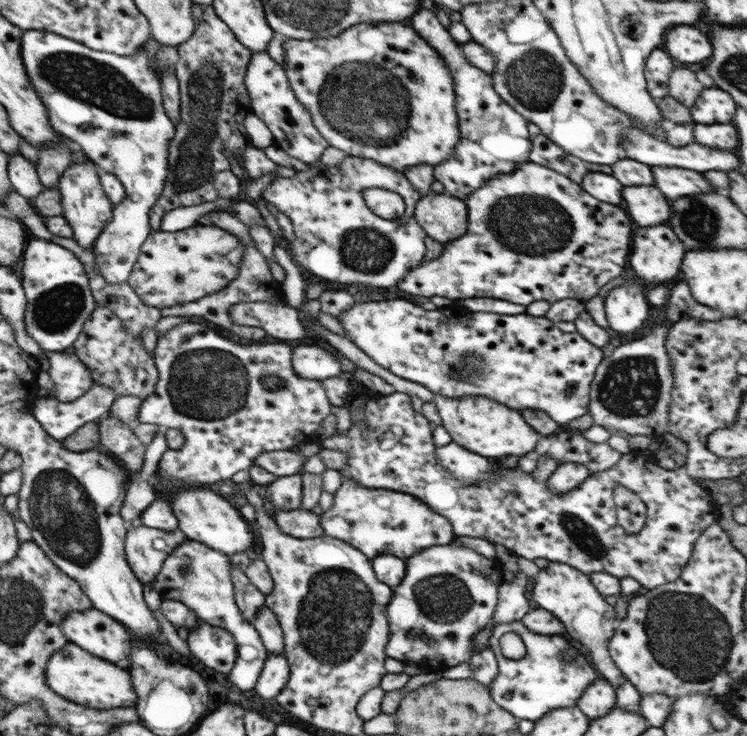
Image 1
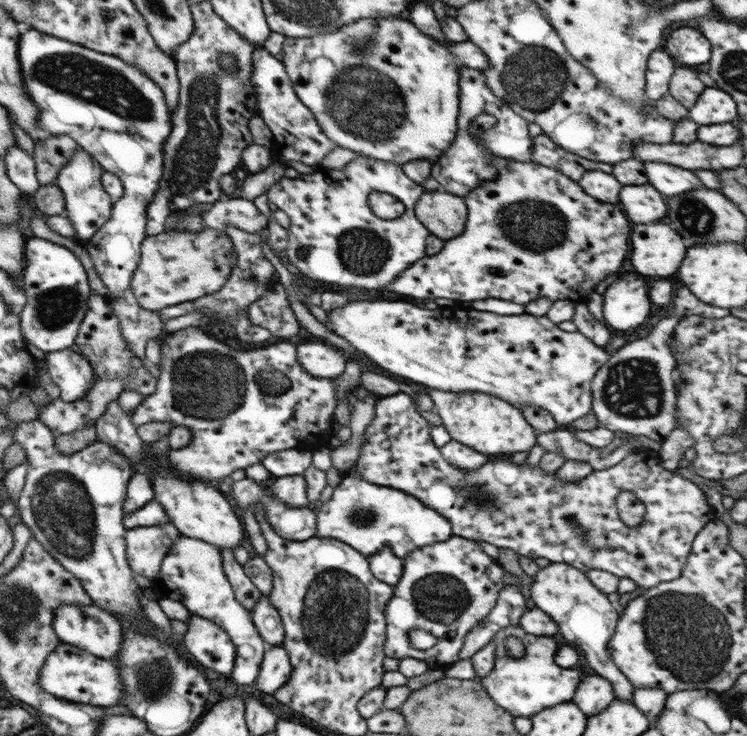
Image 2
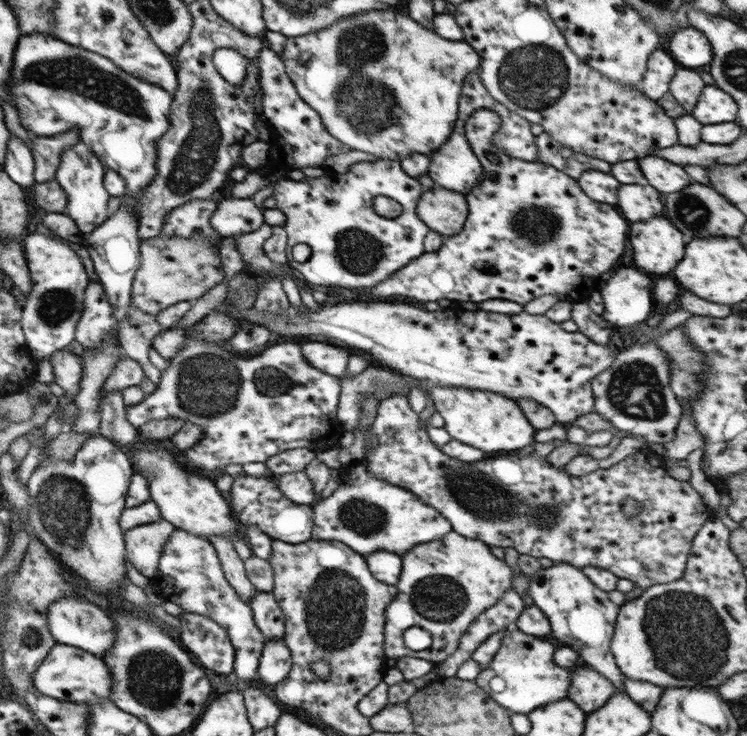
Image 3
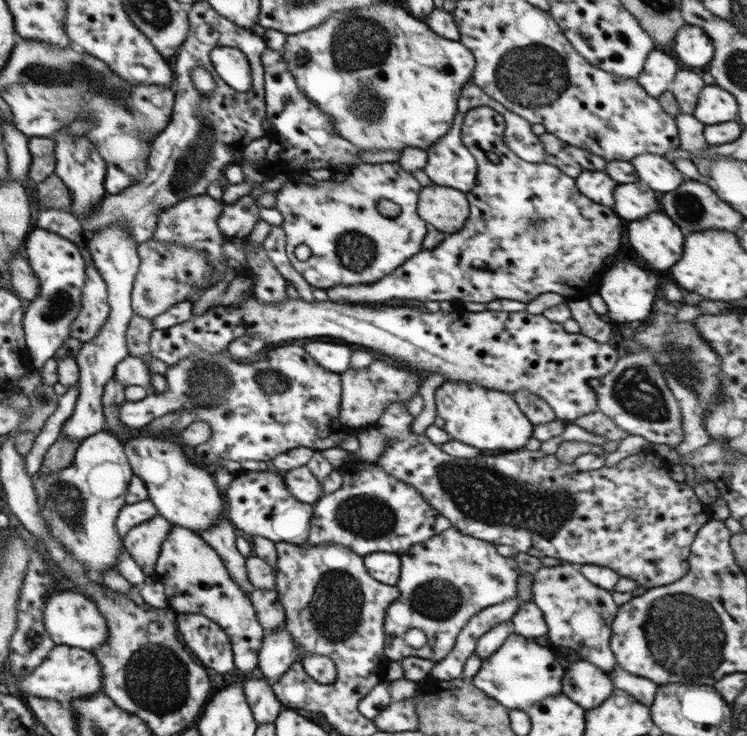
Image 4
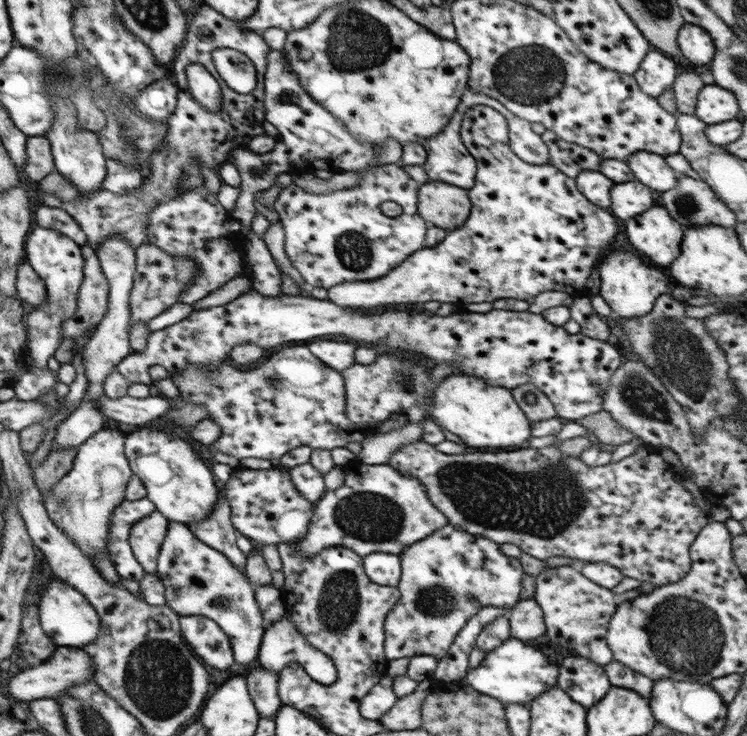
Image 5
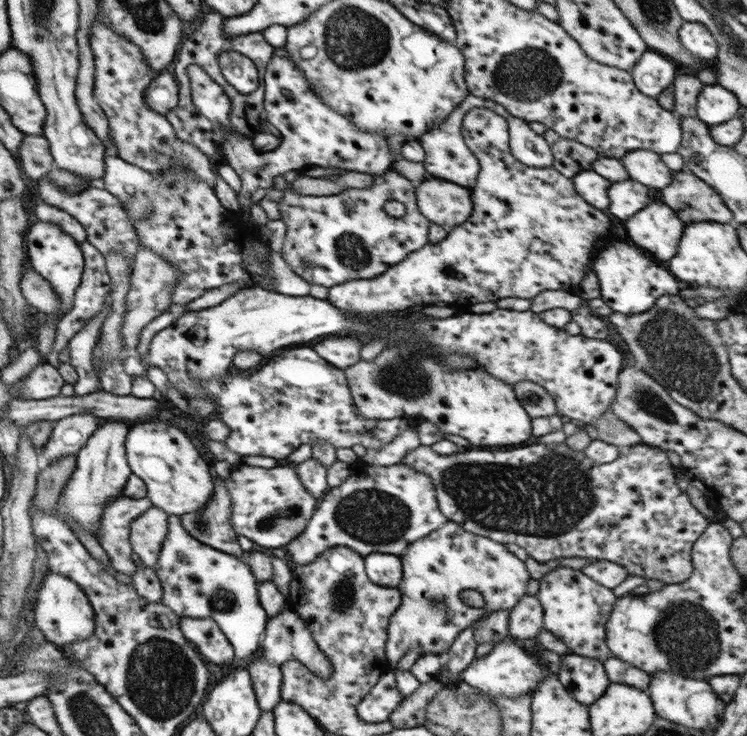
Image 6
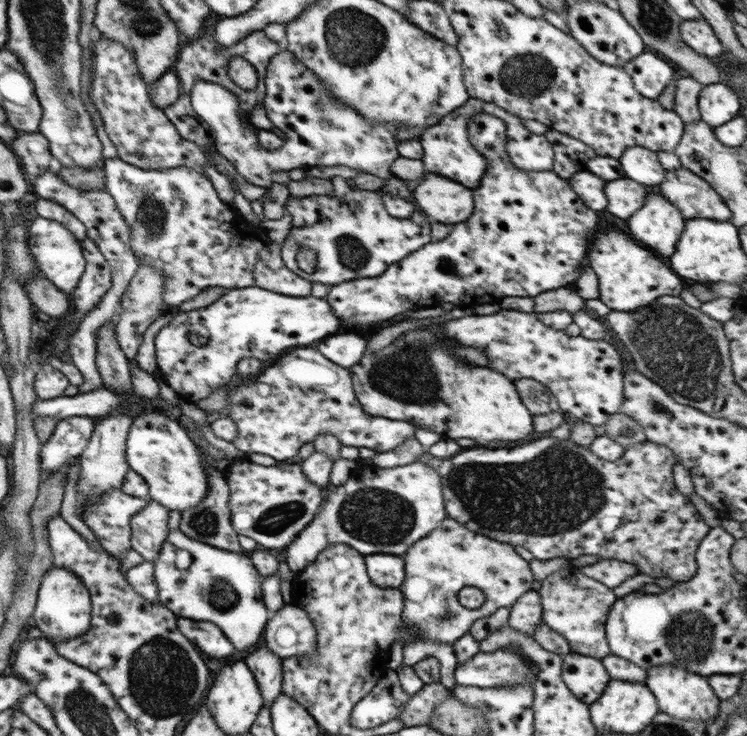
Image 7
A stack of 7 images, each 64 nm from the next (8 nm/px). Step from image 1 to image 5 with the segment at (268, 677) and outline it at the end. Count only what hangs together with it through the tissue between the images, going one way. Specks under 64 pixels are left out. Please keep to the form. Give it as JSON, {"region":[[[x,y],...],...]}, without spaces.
{"region":[[[287,612],[264,629],[256,659],[262,668],[277,674],[290,663],[297,663],[312,680],[320,684],[327,686],[336,680],[336,671],[332,660],[315,647],[311,647],[311,643],[307,643],[307,639],[297,631],[295,623],[291,621],[291,615]]]}

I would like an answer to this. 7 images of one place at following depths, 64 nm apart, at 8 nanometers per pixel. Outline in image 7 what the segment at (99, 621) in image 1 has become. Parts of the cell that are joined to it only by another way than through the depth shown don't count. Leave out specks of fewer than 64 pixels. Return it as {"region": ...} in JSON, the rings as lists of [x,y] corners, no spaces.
{"region":[[[51,566],[41,577],[32,617],[35,627],[47,640],[65,640],[83,635],[89,627],[89,619],[91,618],[87,588],[83,586],[81,579],[73,571]]]}

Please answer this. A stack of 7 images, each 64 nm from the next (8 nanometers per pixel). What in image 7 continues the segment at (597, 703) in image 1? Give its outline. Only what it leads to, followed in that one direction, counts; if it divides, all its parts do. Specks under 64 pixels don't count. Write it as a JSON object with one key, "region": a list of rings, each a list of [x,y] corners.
{"region":[[[571,652],[561,657],[561,679],[565,687],[578,700],[591,705],[601,696],[609,680],[600,659]]]}

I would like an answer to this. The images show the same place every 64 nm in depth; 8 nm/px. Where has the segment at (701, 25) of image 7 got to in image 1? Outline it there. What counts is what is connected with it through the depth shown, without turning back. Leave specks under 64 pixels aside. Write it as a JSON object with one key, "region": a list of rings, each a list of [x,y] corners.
{"region":[[[692,25],[671,26],[671,30],[664,33],[665,36],[665,52],[673,60],[677,62],[685,62],[685,66],[689,64],[697,64],[703,66],[703,62],[707,62],[712,53],[711,44],[708,36],[701,33]]]}

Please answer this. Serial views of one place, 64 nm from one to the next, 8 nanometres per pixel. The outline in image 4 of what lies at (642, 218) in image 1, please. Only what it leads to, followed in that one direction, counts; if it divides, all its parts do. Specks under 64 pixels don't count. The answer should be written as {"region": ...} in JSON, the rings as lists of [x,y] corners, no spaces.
{"region":[[[619,184],[613,190],[613,212],[623,218],[623,220],[637,220],[649,212],[657,210],[657,200],[655,200],[655,192],[649,188],[641,188],[641,184]]]}

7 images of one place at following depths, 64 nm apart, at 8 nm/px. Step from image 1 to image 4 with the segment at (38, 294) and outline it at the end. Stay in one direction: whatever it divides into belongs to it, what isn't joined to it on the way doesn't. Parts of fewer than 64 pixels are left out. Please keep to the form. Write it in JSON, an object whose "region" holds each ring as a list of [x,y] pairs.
{"region":[[[37,228],[26,235],[21,252],[33,275],[39,279],[39,294],[27,302],[23,325],[26,330],[26,345],[30,358],[38,370],[45,360],[53,357],[55,350],[69,337],[69,324],[79,313],[81,287],[85,283],[84,266],[86,256],[82,249],[69,240]]]}

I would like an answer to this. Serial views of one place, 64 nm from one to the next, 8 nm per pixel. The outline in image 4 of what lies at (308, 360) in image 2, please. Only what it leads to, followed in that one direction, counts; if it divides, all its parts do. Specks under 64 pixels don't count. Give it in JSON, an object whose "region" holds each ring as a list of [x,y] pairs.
{"region":[[[327,340],[327,342],[305,344],[304,349],[311,359],[315,360],[315,363],[333,373],[341,374],[349,368],[352,351],[347,344]]]}

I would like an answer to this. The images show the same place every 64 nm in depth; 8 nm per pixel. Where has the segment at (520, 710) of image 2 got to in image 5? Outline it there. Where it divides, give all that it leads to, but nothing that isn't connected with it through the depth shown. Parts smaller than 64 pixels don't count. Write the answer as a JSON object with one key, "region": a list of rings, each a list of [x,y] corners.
{"region":[[[510,636],[495,649],[485,653],[477,668],[466,672],[463,682],[472,690],[497,700],[503,706],[525,705],[531,703],[547,688],[555,686],[557,676],[557,665],[549,662],[540,650],[540,643],[525,642]]]}

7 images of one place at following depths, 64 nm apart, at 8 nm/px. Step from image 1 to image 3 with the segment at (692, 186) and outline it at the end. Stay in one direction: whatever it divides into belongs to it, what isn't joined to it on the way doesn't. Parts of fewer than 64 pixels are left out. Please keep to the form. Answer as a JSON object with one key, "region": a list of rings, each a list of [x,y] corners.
{"region":[[[647,155],[636,159],[641,176],[657,190],[657,192],[675,192],[681,190],[681,186],[687,186],[691,180],[687,174],[683,174],[683,168],[661,157]]]}

